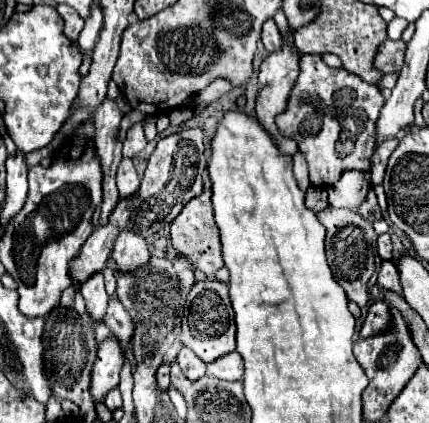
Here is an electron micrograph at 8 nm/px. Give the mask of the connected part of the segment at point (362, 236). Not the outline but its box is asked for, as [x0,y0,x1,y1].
[317,209,381,307]

